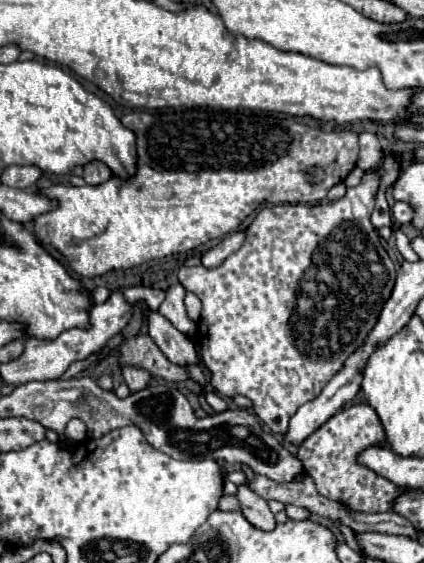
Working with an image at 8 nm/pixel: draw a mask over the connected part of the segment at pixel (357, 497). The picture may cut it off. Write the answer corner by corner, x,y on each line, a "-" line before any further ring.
353,404
341,408
319,430
305,438
303,444
299,446
297,458
303,462
305,470
315,480
315,486
321,496
347,502
347,506
357,512
391,512
395,500
407,490
399,488
391,480
375,474
373,470
357,462
363,450
385,444
387,444
385,430
381,426
377,412
369,404

